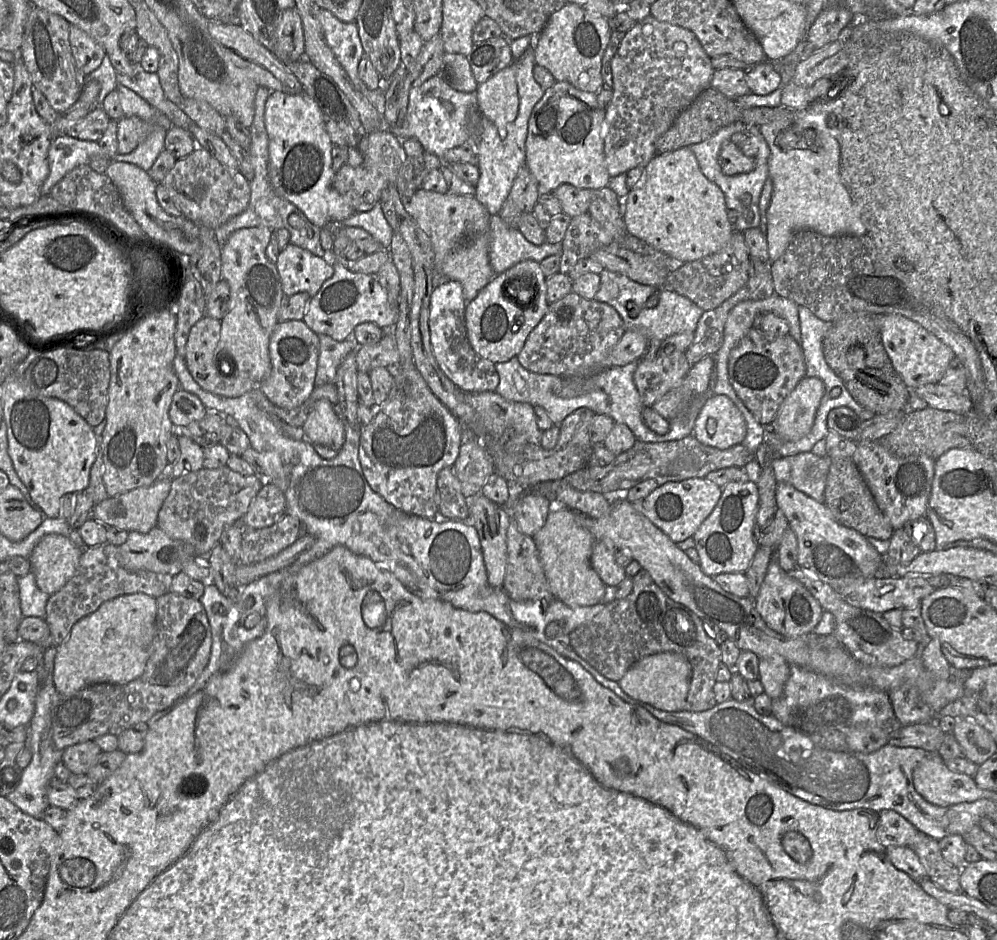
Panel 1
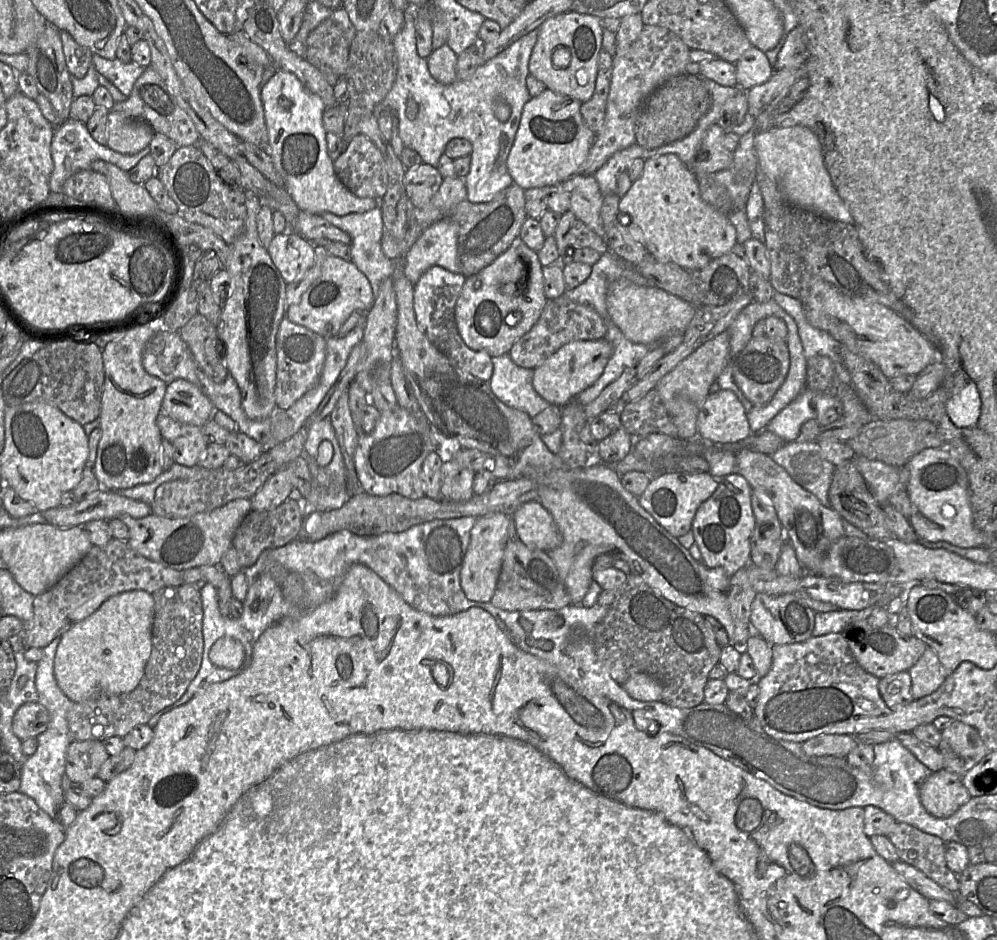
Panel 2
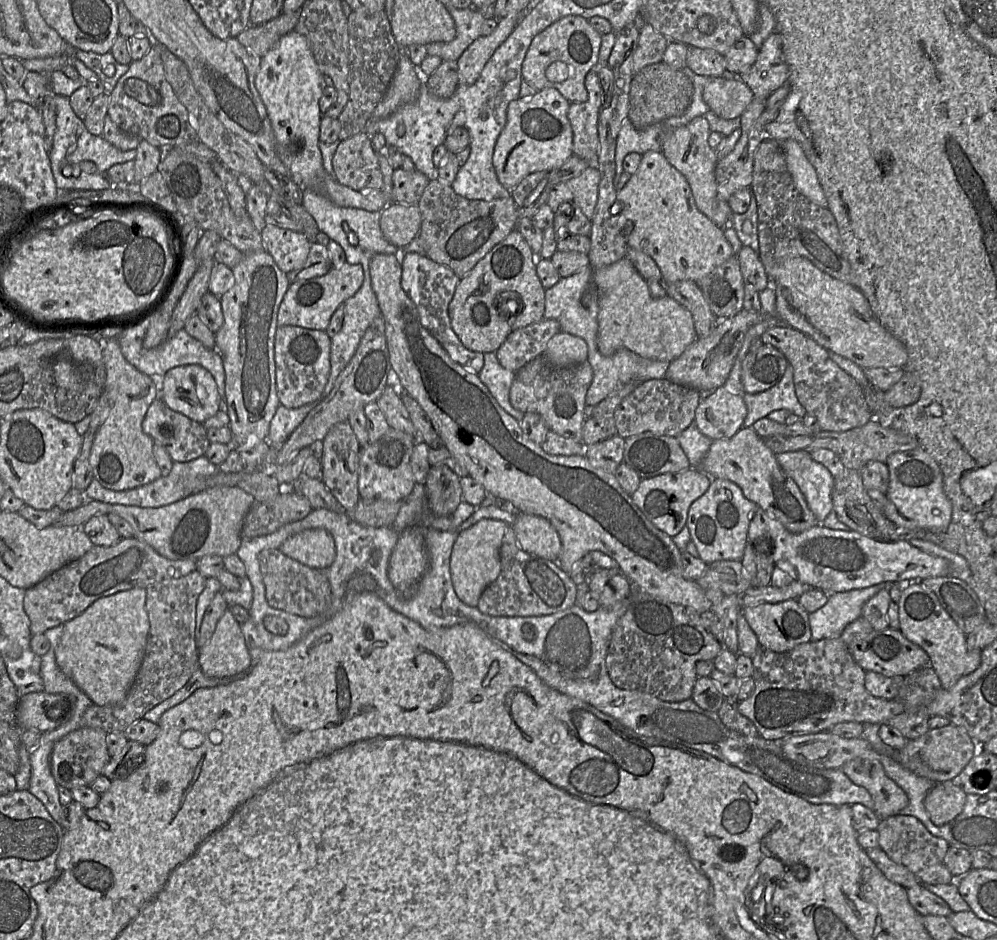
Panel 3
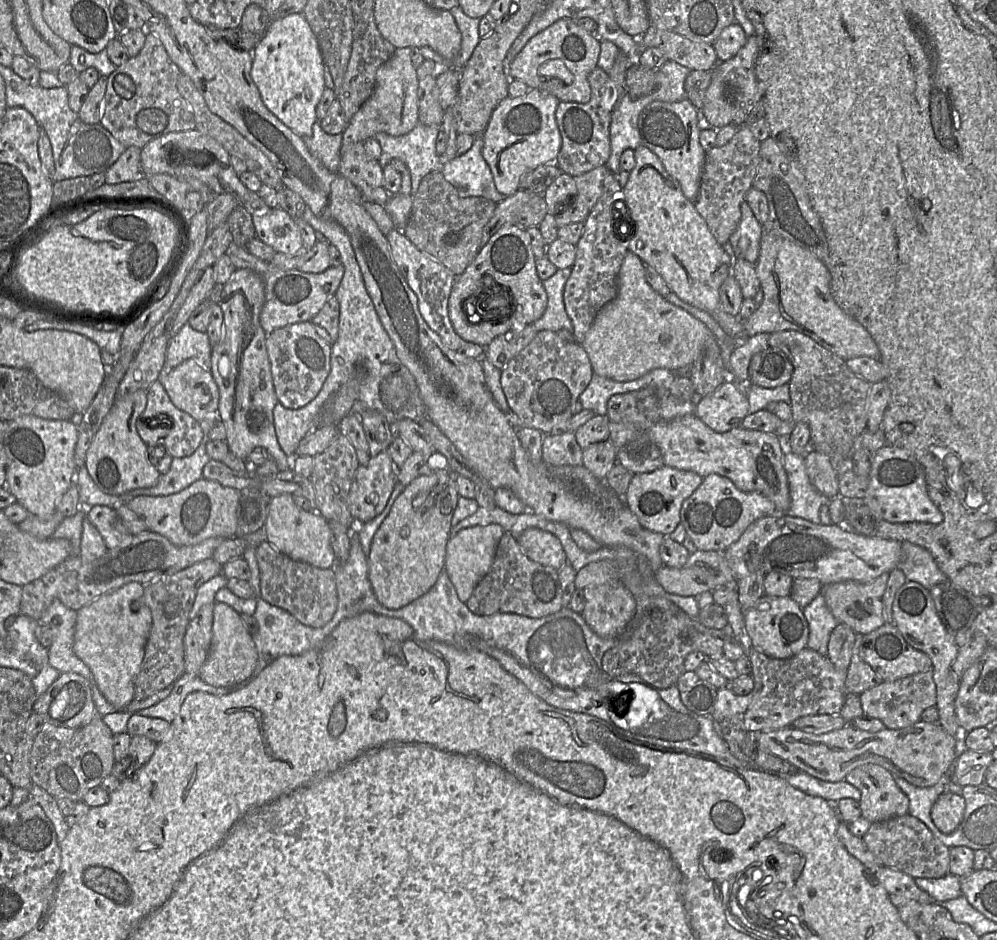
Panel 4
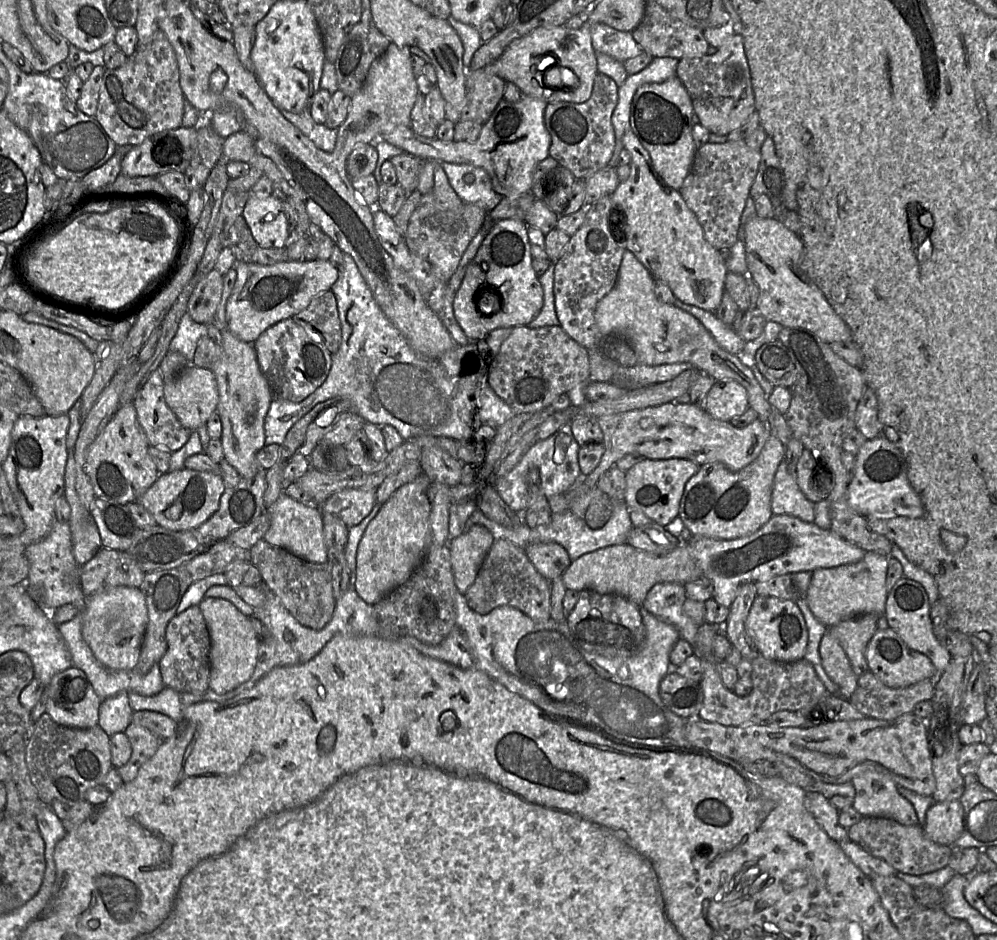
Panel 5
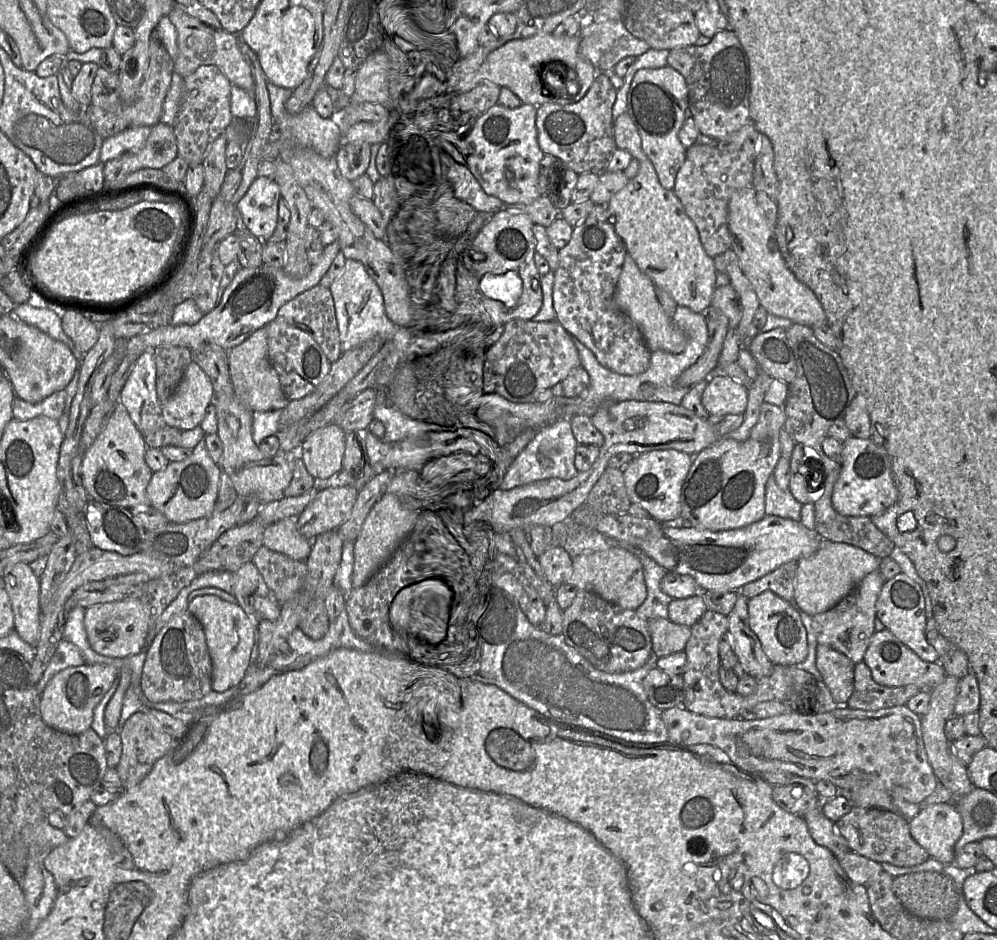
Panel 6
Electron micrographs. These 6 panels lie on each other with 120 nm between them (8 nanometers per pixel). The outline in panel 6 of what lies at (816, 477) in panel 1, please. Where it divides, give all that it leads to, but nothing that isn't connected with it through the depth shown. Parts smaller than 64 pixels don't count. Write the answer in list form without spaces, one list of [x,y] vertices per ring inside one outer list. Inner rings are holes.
[[[773,474],[768,478],[765,488],[765,515],[775,515],[782,518],[800,521],[802,504],[787,491],[781,490]]]

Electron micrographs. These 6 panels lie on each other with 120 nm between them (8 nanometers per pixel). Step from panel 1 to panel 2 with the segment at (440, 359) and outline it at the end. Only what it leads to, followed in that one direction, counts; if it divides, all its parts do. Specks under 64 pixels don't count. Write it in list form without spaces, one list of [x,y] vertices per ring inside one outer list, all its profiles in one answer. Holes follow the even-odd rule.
[[[439,266],[427,269],[413,286],[413,304],[419,329],[430,343],[444,354],[462,374],[488,382],[493,374],[492,357],[470,349],[459,334],[455,321],[455,306],[466,277]]]

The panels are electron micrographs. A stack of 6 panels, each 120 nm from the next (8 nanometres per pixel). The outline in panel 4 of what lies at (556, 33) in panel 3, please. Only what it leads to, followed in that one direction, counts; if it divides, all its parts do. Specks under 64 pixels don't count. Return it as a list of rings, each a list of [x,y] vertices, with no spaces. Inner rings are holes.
[[[569,18],[559,19],[533,36],[510,63],[508,77],[522,81],[530,89],[550,93],[561,102],[588,103],[591,99],[588,75],[597,67],[601,40],[580,27],[576,20]],[[553,58],[561,60],[573,74],[573,82],[570,85],[564,84],[559,79],[546,79],[539,75],[538,69],[540,65]]]

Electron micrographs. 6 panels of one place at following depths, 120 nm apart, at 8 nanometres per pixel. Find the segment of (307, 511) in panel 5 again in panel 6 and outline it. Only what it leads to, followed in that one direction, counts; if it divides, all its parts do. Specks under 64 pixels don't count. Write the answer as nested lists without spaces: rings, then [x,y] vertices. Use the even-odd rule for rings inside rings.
[[[291,516],[265,528],[263,546],[294,560],[305,561],[311,553],[312,540],[300,534],[297,516]]]

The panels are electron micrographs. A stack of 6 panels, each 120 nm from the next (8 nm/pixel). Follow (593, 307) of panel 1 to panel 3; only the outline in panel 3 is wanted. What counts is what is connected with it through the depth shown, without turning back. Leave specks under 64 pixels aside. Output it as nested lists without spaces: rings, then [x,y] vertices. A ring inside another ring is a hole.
[[[545,318],[519,328],[495,352],[497,359],[502,367],[516,373],[529,361],[543,355],[550,339],[559,332],[559,322]]]

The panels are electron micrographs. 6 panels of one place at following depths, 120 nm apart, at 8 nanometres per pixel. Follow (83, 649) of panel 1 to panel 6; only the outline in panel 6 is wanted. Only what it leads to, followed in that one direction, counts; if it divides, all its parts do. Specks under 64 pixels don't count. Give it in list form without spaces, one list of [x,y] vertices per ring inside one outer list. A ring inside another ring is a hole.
[[[124,598],[85,608],[84,629],[91,648],[102,656],[128,658],[147,647],[149,616],[138,598]]]

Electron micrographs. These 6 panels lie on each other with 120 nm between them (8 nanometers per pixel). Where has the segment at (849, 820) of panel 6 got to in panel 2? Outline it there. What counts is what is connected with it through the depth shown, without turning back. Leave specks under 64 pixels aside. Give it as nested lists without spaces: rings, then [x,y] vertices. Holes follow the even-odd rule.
[[[897,822],[887,837],[895,846],[900,861],[914,866],[942,888],[952,893],[959,892],[959,878],[946,864],[945,842],[942,839],[903,822]]]

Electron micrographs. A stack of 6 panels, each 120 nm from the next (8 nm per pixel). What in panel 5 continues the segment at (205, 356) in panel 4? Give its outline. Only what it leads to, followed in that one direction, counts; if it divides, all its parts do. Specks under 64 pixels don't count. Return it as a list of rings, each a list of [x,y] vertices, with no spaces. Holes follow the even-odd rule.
[[[186,312],[172,338],[169,350],[179,352],[192,363],[199,339],[207,332],[207,325],[195,322]]]

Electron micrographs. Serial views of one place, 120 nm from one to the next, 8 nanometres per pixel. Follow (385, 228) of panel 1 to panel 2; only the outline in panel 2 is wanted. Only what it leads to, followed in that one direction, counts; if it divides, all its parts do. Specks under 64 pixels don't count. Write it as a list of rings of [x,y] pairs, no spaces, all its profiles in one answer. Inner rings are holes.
[[[378,206],[364,213],[350,213],[345,216],[324,212],[321,216],[335,227],[351,236],[350,261],[367,277],[373,295],[376,299],[381,284],[386,278],[393,276],[398,260],[387,258],[381,248],[381,238],[384,232],[382,212]]]

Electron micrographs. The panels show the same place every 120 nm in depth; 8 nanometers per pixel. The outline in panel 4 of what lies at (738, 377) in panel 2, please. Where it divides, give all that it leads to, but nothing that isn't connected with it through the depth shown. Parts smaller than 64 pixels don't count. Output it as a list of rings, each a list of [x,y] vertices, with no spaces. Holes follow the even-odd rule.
[[[768,347],[755,354],[749,365],[749,383],[763,388],[776,388],[790,382],[793,365],[780,349]]]

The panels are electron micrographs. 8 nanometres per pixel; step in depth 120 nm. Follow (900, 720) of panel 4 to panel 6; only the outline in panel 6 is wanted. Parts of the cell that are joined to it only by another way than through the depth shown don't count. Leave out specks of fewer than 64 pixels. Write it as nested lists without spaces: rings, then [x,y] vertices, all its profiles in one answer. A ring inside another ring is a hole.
[[[864,661],[854,665],[854,688],[847,706],[852,709],[876,711],[907,702],[921,689],[916,686],[887,687],[876,683]]]

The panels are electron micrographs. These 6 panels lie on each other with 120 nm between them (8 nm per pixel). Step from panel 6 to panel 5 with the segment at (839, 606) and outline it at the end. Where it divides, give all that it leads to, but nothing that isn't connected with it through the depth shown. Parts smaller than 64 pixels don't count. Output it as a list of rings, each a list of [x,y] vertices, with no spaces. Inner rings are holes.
[[[874,614],[846,619],[828,628],[848,656],[854,673],[860,677],[869,670],[866,648],[878,630],[879,617]]]

